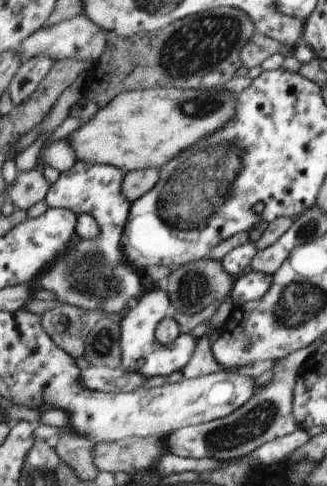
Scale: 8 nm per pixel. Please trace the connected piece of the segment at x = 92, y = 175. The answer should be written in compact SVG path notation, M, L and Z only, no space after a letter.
M76 159L76 165L67 172L61 173L59 178L48 189L45 203L48 207L69 209L78 215L91 215L99 223L99 235L91 241L75 239L63 253L57 255L57 259L49 266L47 271L43 271L40 282L45 291L51 291L57 295L57 299L63 304L75 305L81 309L97 309L103 311L105 316L120 317L127 309L135 307L135 299L141 297L143 293L143 283L141 277L135 273L135 269L125 261L123 252L123 237L126 235L128 219L132 211L132 203L124 195L124 175L126 173L117 169L113 165L105 163L87 163Z

